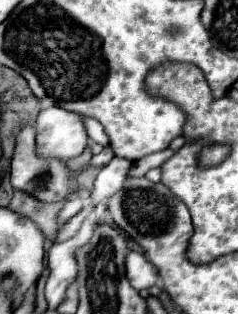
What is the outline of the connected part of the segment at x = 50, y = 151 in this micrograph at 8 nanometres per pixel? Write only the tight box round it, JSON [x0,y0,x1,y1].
[36,107,88,159]

